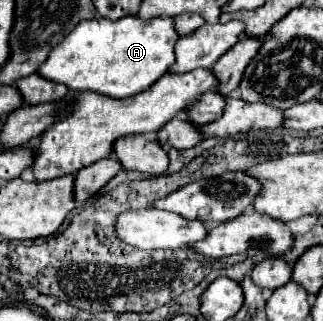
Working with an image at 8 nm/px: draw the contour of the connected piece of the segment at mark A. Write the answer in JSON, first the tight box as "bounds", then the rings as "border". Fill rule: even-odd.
{"bounds":[40,17,176,99],"border":[[[122,17],[116,21],[110,19],[90,19],[84,23],[78,23],[48,55],[48,59],[40,65],[40,75],[44,79],[56,81],[66,85],[72,91],[94,91],[100,95],[108,95],[114,99],[132,97],[144,89],[148,89],[156,79],[160,79],[168,67],[174,63],[174,45],[176,45],[176,31],[172,27],[170,17],[158,17],[158,19],[138,19],[138,17]]]}

